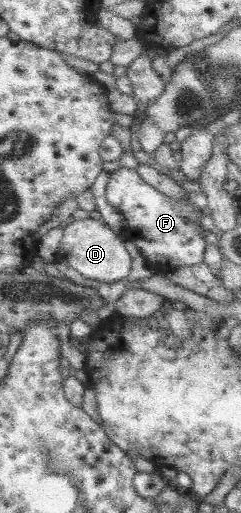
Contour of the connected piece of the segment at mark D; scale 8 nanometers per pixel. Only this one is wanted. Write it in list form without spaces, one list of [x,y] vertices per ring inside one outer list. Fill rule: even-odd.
[[[92,218],[72,220],[62,229],[58,243],[56,261],[66,263],[71,269],[85,277],[101,283],[113,283],[127,278],[130,272],[130,257],[123,241],[103,222]]]

